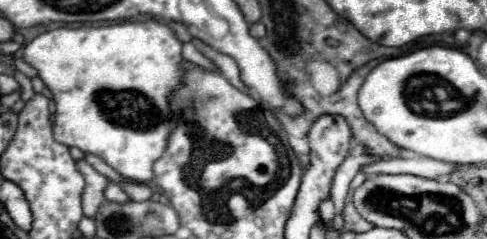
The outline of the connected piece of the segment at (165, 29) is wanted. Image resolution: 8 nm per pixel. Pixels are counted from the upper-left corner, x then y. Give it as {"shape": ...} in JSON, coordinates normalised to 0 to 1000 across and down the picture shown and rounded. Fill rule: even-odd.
{"shape":[[[304,79],[214,113],[103,121],[49,197],[49,255],[78,289],[78,322],[107,381],[115,431],[115,590],[205,657],[263,757],[308,766],[316,749],[312,699],[345,607],[345,556],[361,540],[361,523],[353,523],[345,406],[353,406],[353,372],[370,356],[370,255],[378,255],[374,172],[361,155],[345,96]]]}

